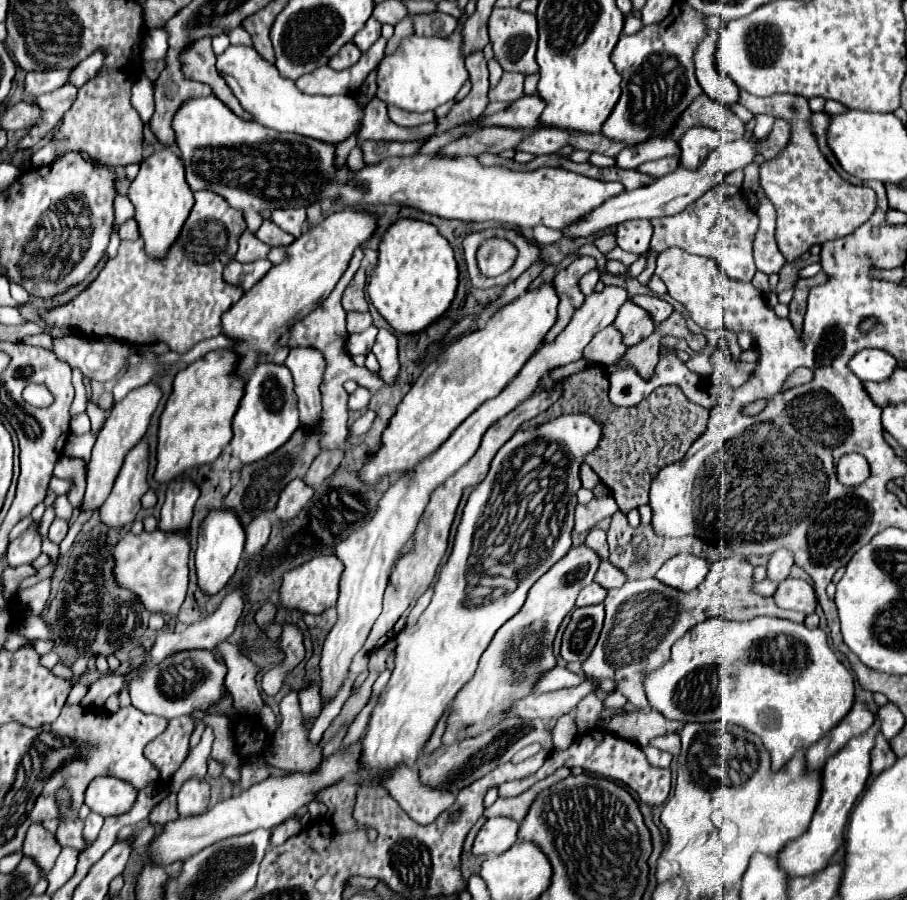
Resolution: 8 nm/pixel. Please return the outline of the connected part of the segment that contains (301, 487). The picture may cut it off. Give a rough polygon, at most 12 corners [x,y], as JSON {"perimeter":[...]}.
{"perimeter":[[294,479],[280,493],[274,511],[282,521],[298,515],[314,489]]}

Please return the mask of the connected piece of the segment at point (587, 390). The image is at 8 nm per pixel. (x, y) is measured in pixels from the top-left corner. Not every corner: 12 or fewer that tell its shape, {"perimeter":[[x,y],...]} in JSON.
{"perimeter":[[600,365],[556,381],[534,425],[586,413],[602,439],[584,461],[622,513],[706,431],[678,386],[640,405],[608,399]]}

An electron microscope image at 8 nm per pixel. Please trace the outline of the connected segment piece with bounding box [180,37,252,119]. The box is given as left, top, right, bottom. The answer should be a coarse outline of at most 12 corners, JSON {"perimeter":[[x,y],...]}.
{"perimeter":[[210,37],[180,53],[188,79],[208,83],[236,115],[252,119],[216,71]]}

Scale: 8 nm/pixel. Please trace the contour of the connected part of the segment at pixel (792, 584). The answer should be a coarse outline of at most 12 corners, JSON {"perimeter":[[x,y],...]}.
{"perimeter":[[784,579],[774,593],[778,607],[812,615],[814,589],[804,579]]}

